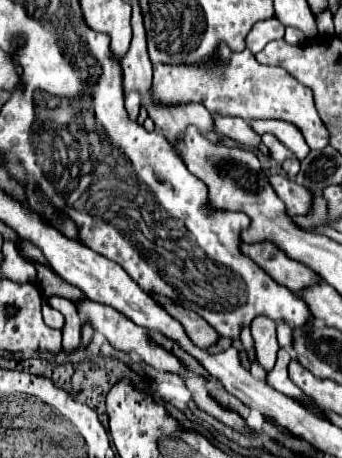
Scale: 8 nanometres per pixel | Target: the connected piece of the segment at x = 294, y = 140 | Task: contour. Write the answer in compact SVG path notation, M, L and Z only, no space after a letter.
M274 119L253 120L251 126L259 135L263 135L263 133L275 135L287 149L291 149L291 153L293 153L299 161L301 161L305 155L309 155L309 151L311 151L311 149L307 147L301 131L291 123Z

